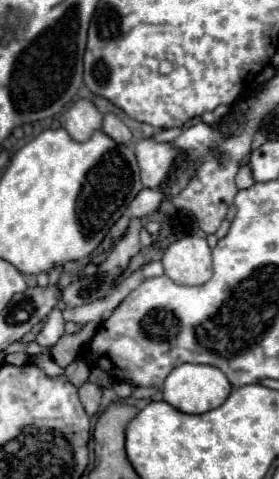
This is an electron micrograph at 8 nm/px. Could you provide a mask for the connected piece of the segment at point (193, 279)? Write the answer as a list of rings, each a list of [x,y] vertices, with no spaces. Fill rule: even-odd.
[[[184,236],[162,256],[164,274],[182,286],[200,286],[212,278],[212,252],[206,238]]]

